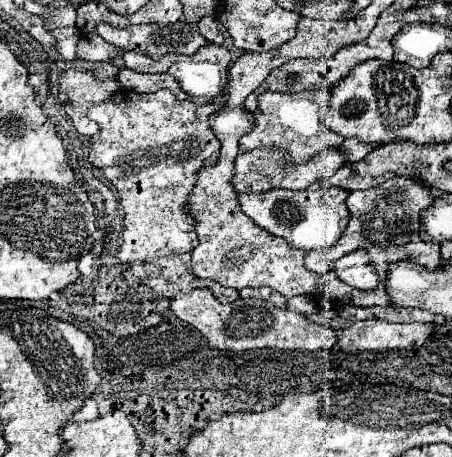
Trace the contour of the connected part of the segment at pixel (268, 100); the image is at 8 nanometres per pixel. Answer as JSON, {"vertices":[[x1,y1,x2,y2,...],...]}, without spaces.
{"vertices":[[309,88,297,94,289,92,263,92,257,98,257,110,253,112,255,118,255,128,247,132,239,144,245,146,247,150,253,148,283,148,291,160,291,164,303,164,311,156,319,154,327,146,339,146,343,144,343,136,325,130,321,120,319,120,319,108,329,106,331,90,329,88]]}

